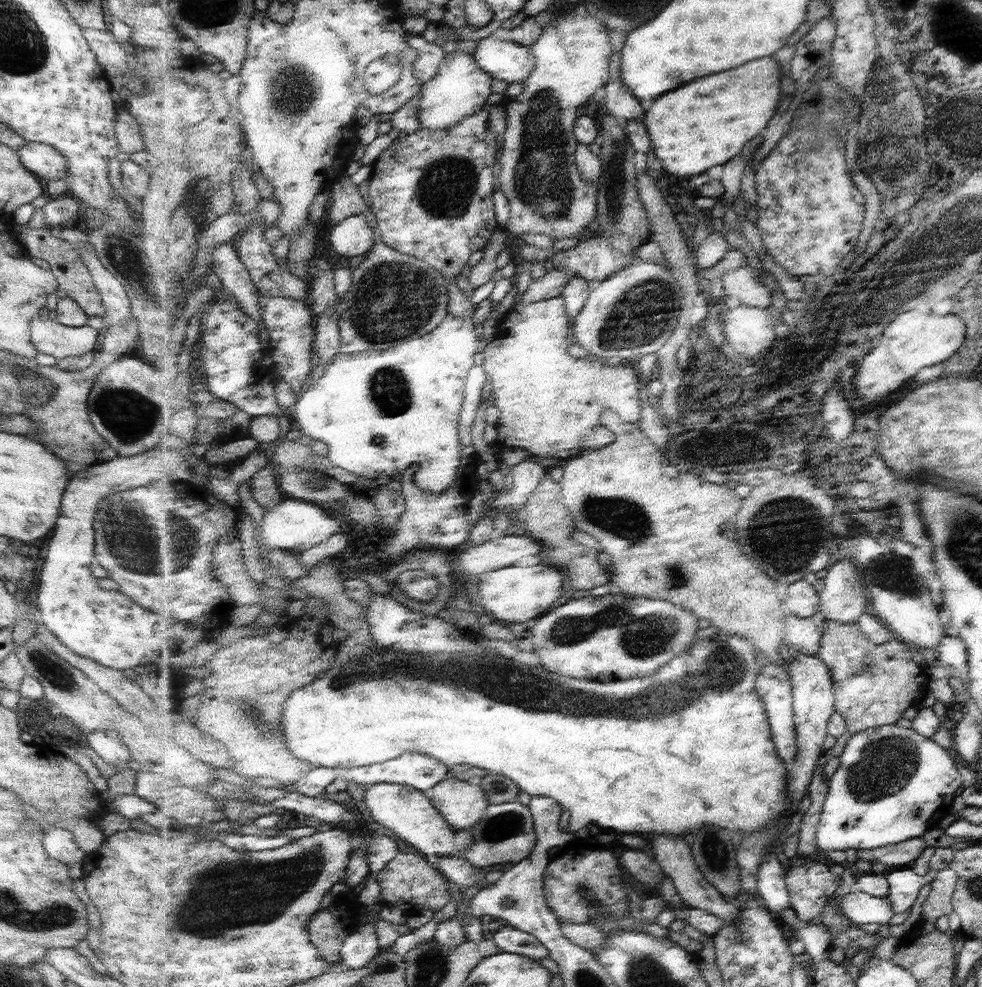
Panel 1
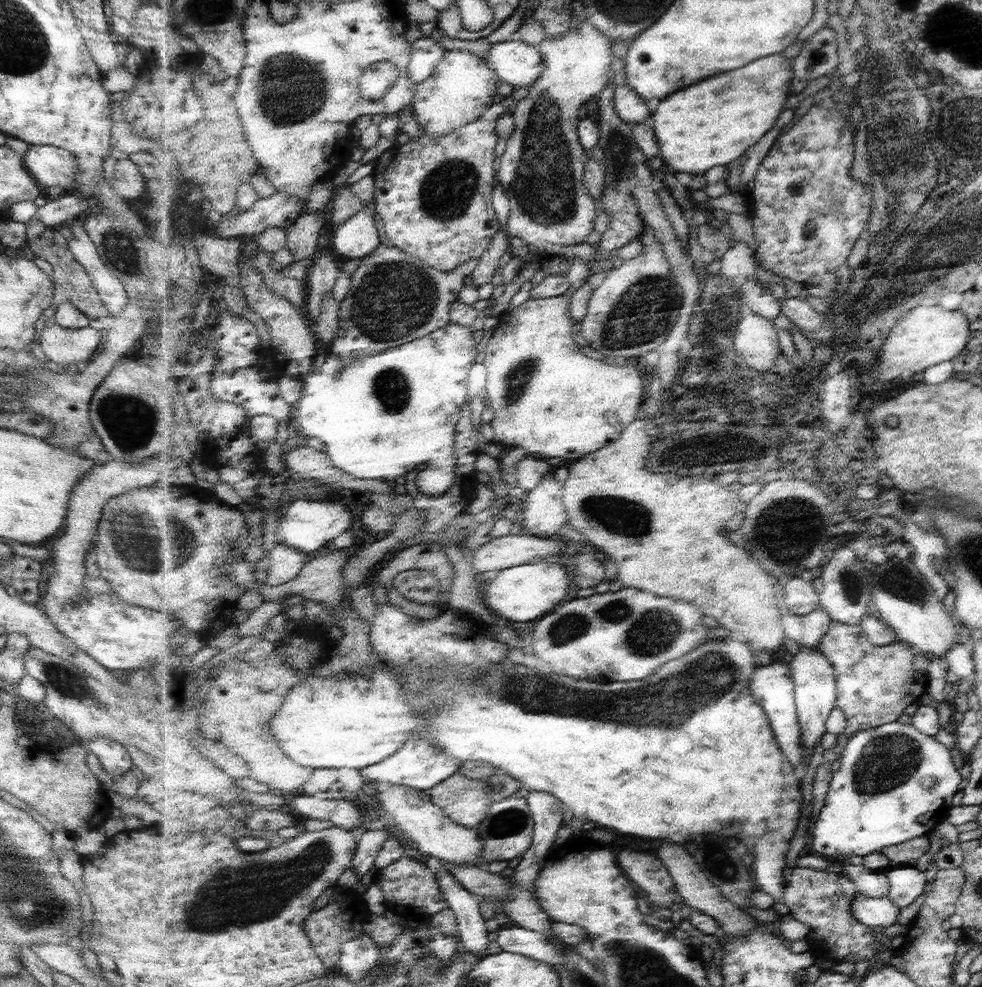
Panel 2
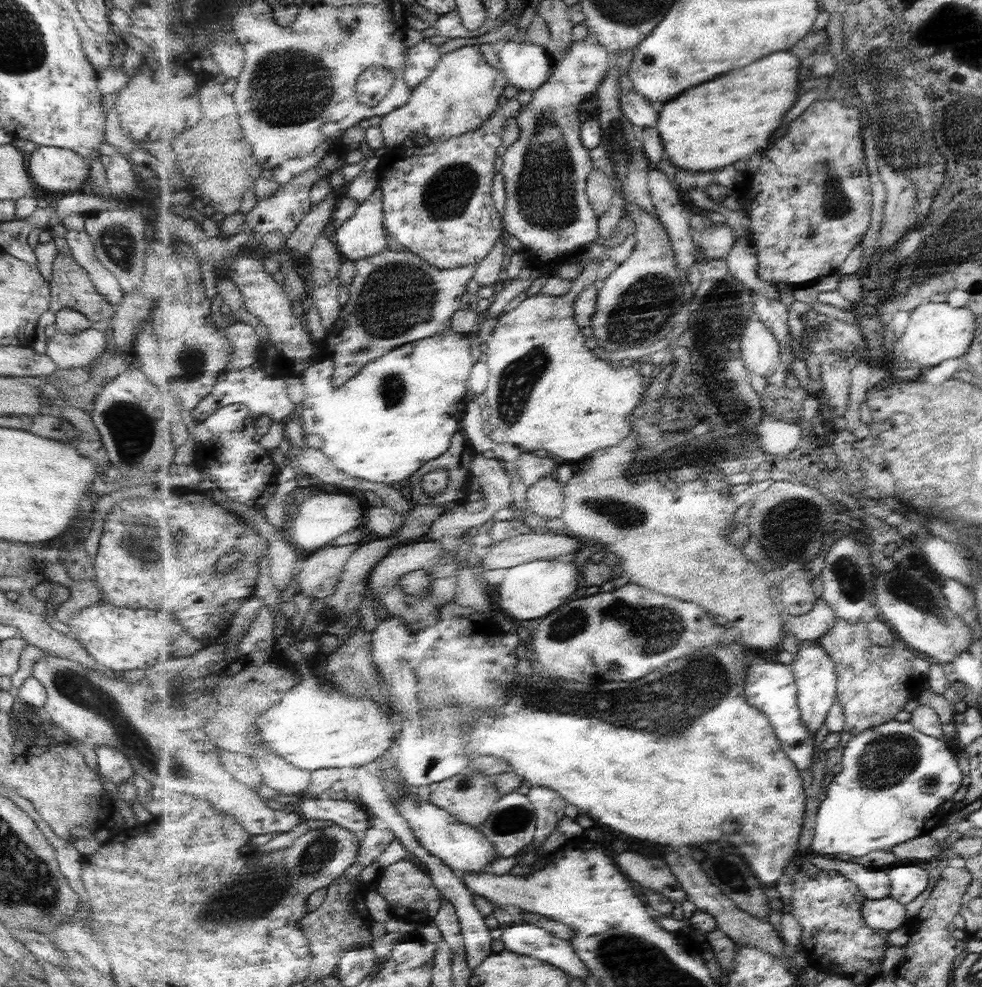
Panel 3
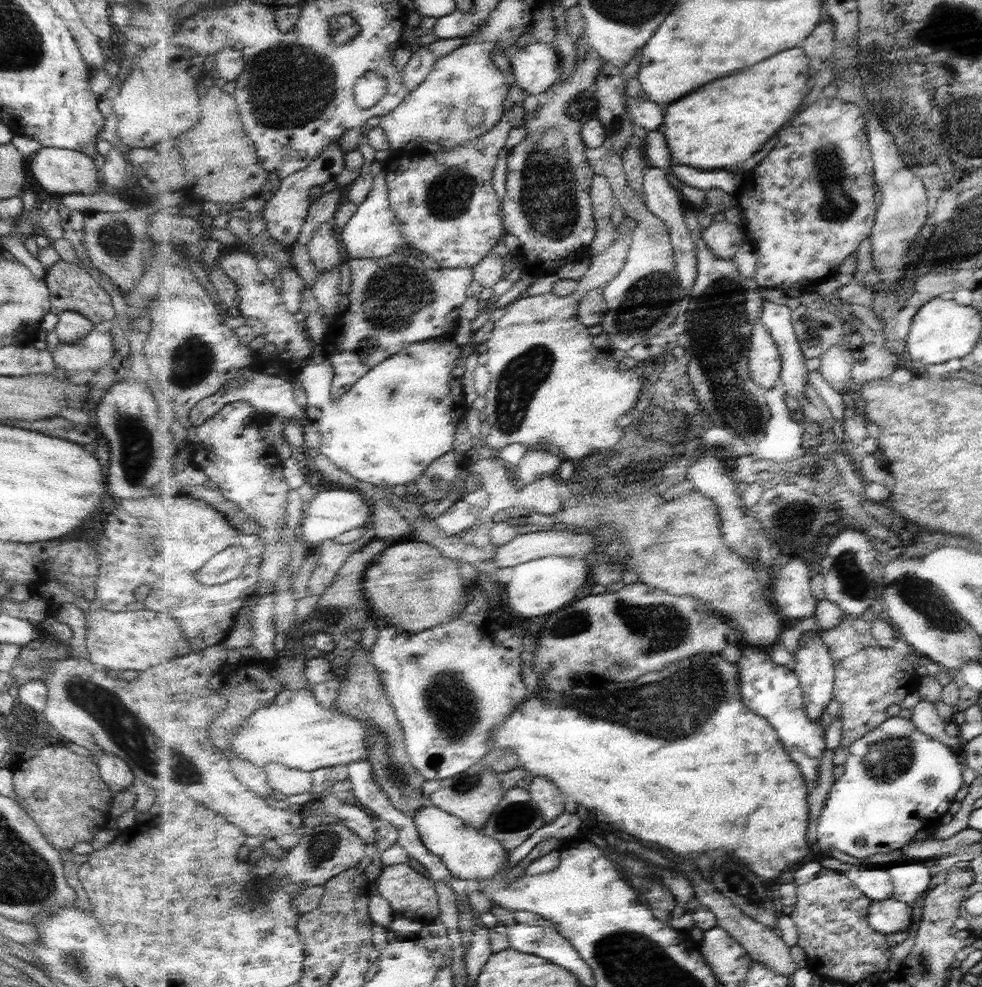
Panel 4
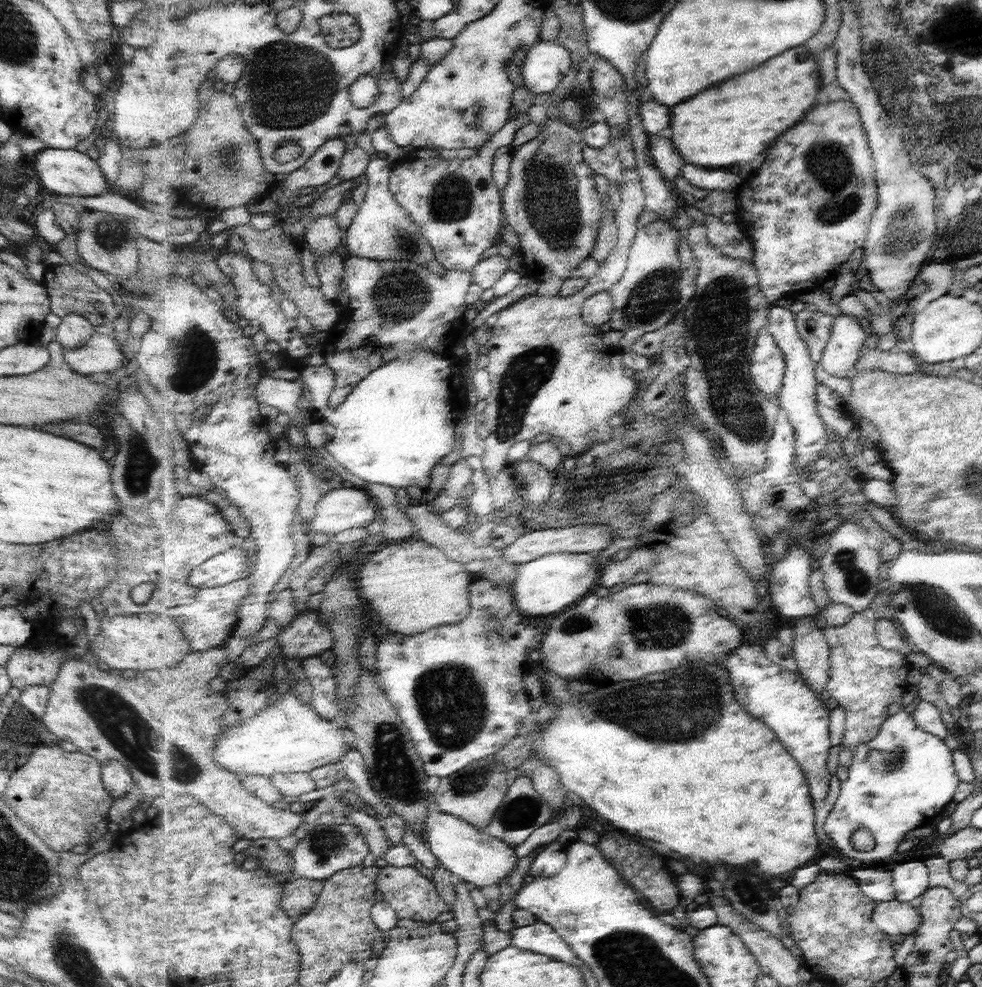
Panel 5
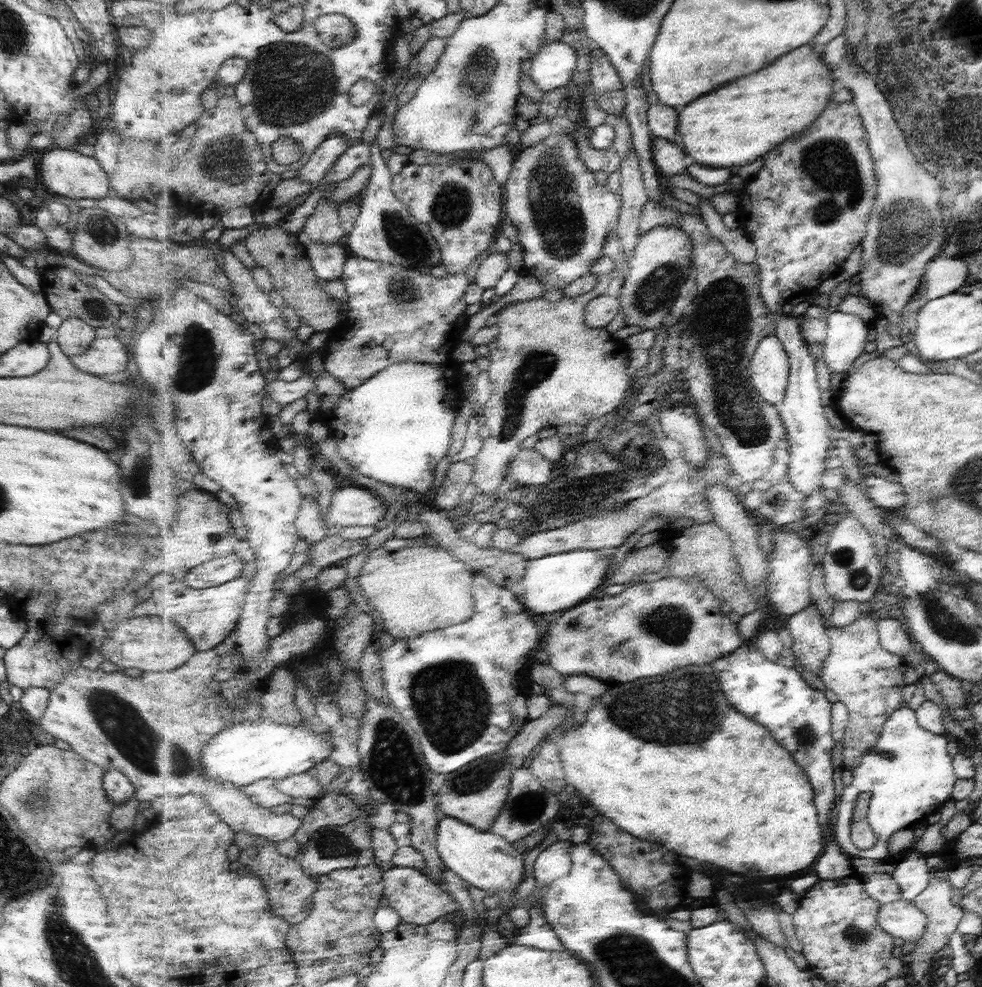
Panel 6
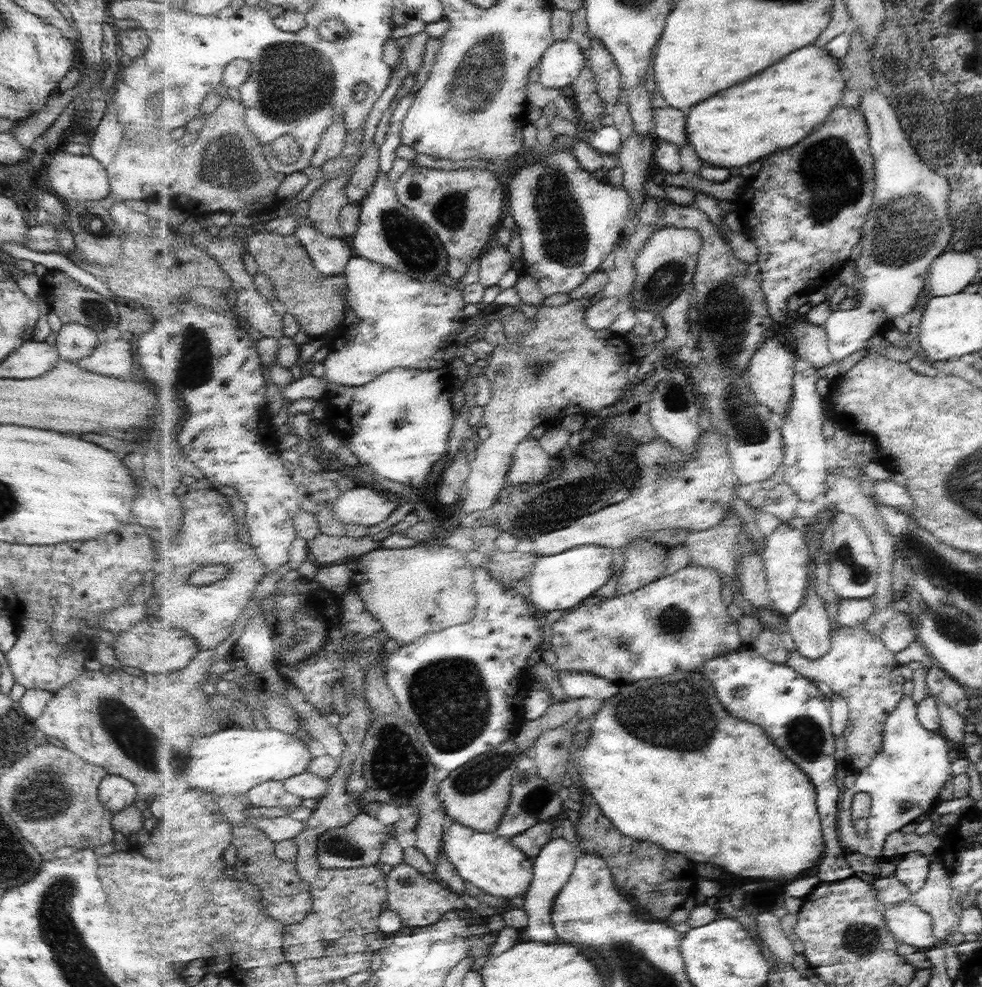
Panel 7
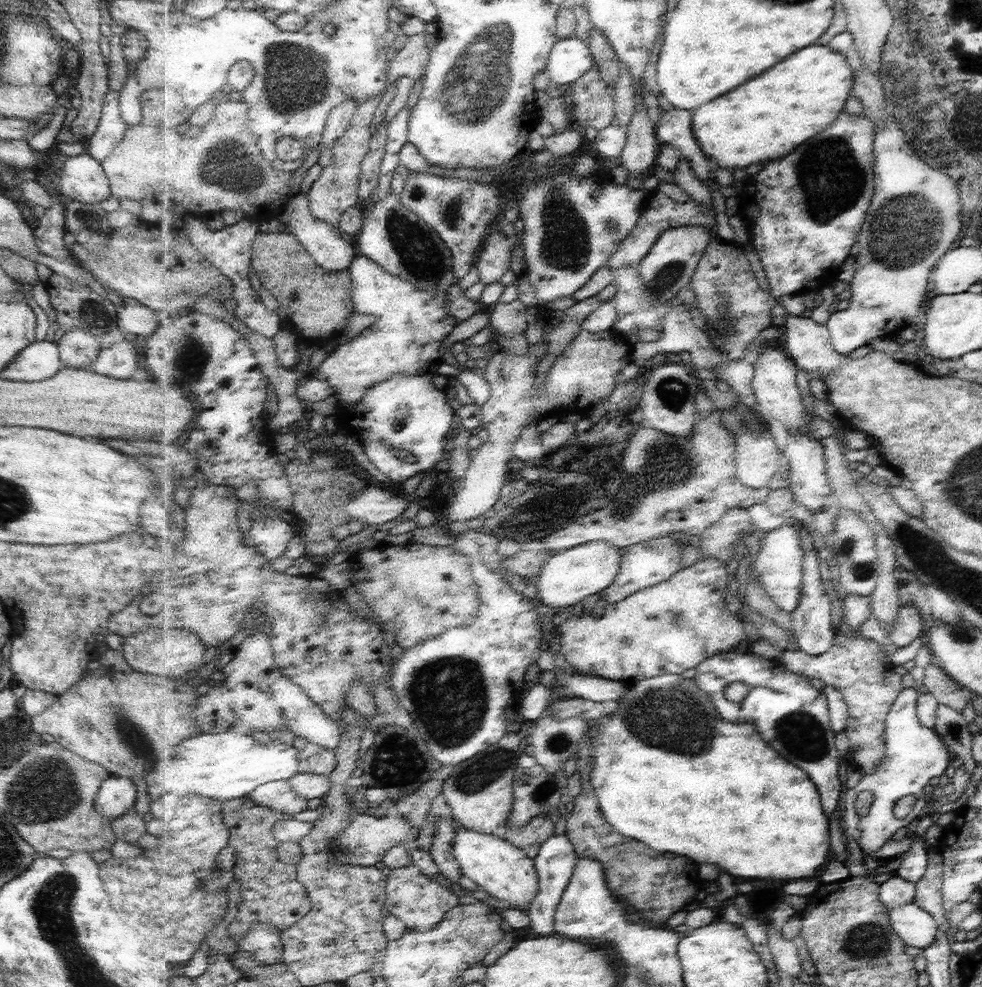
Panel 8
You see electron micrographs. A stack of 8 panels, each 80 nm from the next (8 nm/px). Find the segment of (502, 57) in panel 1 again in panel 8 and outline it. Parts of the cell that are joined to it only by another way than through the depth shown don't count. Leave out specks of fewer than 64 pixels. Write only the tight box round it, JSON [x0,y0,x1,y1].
[545,37,594,87]

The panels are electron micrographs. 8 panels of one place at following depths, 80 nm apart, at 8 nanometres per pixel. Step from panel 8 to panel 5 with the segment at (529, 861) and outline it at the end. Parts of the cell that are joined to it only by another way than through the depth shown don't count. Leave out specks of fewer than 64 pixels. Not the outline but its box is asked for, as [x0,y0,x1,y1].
[425,812,519,888]

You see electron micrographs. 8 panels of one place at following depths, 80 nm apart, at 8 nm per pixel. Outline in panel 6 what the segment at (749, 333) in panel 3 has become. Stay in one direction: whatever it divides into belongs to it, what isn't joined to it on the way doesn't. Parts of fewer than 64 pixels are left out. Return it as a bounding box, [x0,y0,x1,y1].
[748,333,791,405]

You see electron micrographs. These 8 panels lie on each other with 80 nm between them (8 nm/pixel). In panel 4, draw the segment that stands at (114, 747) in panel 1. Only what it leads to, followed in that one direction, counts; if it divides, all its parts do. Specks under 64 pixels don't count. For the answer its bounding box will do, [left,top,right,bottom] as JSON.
[96,752,134,793]

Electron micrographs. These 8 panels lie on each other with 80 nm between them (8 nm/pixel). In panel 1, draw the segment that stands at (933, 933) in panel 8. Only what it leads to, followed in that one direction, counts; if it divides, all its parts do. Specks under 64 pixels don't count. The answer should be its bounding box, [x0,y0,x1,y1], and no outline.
[838,892,896,926]

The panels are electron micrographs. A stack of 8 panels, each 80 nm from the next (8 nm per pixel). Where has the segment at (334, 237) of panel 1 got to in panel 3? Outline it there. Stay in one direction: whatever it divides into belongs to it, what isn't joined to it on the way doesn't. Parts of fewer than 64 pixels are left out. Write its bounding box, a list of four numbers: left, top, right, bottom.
[336,184,389,261]

